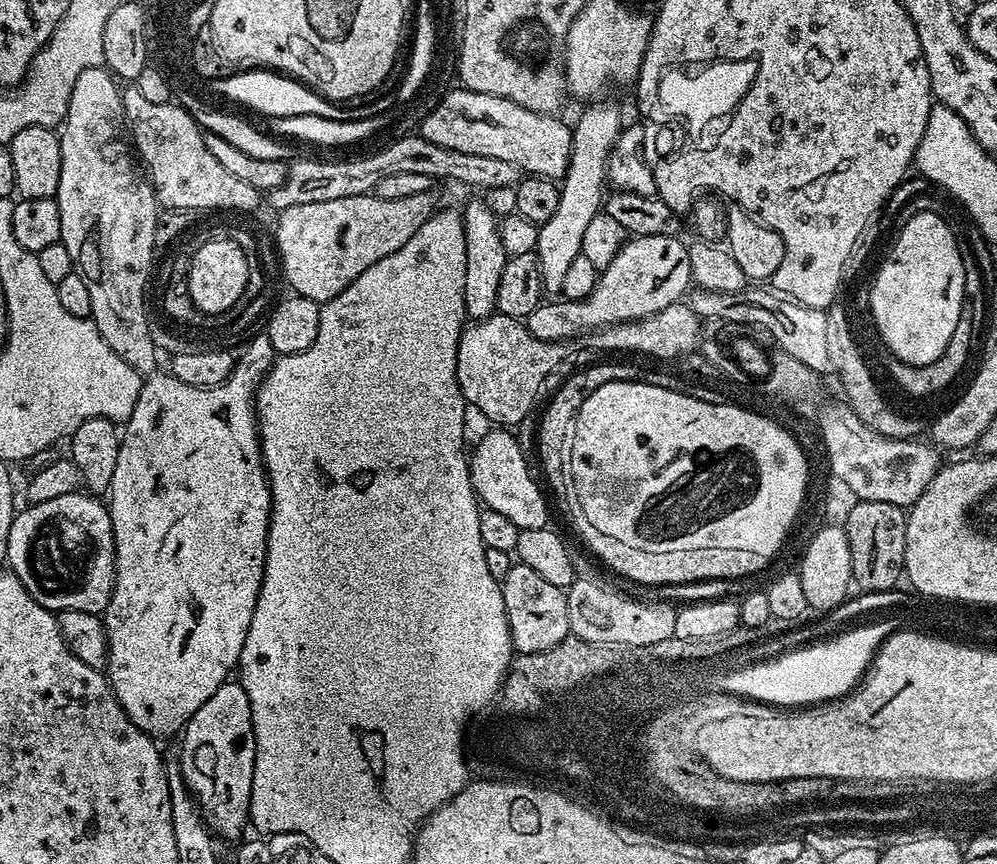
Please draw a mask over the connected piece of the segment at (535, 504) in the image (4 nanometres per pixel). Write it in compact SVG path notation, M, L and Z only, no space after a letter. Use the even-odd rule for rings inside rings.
M496 426L491 429L476 444L476 449L470 452L470 467L472 469L472 489L476 492L476 499L484 508L490 510L498 510L498 514L502 514L505 518L510 518L510 522L514 522L514 526L520 529L529 528L530 530L538 530L539 528L549 527L548 520L548 504L544 501L545 489L532 481L532 472L528 469L528 460L524 457L524 452L520 449L520 444L511 436L511 431L505 430L503 427Z

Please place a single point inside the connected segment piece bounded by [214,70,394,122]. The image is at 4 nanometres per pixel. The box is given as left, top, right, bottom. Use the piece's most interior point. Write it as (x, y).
(277, 95)

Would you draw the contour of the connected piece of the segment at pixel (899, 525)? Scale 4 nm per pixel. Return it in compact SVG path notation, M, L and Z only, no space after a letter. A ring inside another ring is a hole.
M858 500L854 510L842 525L850 542L850 566L852 578L861 584L865 593L891 592L905 575L904 551L906 550L906 526L908 518L903 507L890 502Z

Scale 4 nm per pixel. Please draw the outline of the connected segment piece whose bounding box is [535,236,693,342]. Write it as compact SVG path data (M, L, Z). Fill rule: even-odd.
M632 236L625 239L618 254L603 271L599 273L596 288L584 300L561 299L561 304L541 302L536 307L535 315L548 316L548 328L551 339L557 342L569 342L575 336L583 337L601 328L609 328L612 324L625 324L631 320L641 320L647 316L658 314L658 310L666 310L666 306L677 303L684 291L689 291L688 284L693 283L692 258L690 248L676 236Z

